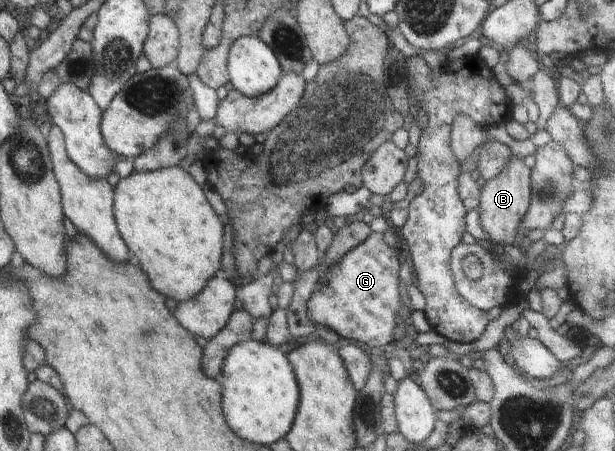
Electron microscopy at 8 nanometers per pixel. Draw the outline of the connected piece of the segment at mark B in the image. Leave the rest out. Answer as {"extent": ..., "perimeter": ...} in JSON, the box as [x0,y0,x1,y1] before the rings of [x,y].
{"extent":[477,153,530,246],"perimeter":[[[511,153],[509,163],[502,173],[497,177],[486,180],[479,194],[479,205],[477,211],[483,229],[490,235],[490,241],[506,246],[516,245],[519,237],[516,230],[520,226],[520,220],[524,220],[527,214],[530,200],[530,168],[524,164],[524,159]]]}

